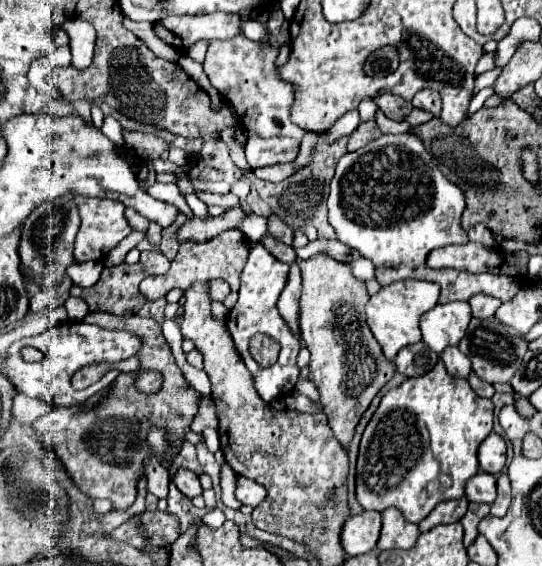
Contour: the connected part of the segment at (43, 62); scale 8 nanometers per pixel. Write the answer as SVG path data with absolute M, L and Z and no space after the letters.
M38 58L38 60L34 60L32 62L32 66L30 66L30 72L28 72L28 80L32 82L32 86L36 86L38 90L42 90L46 96L52 96L52 98L58 98L60 94L58 94L58 90L46 80L48 76L46 74L50 74L50 66L48 66L48 60L46 58Z

